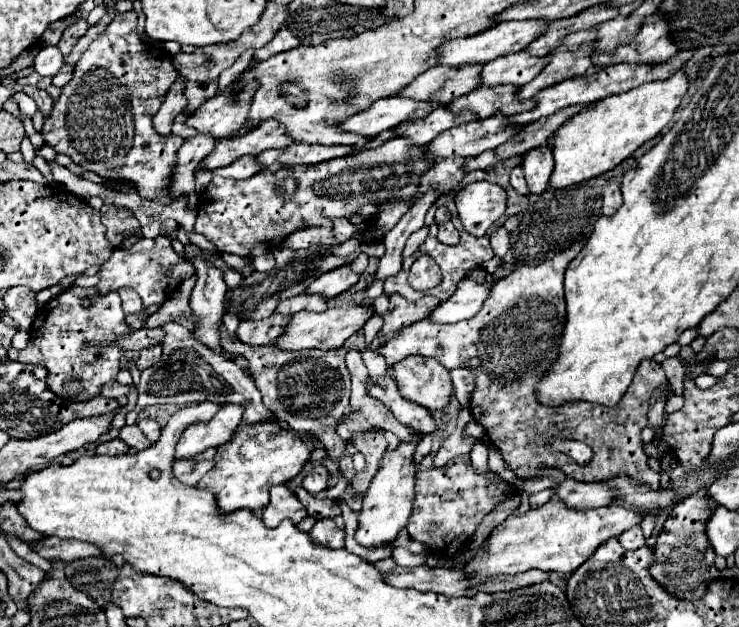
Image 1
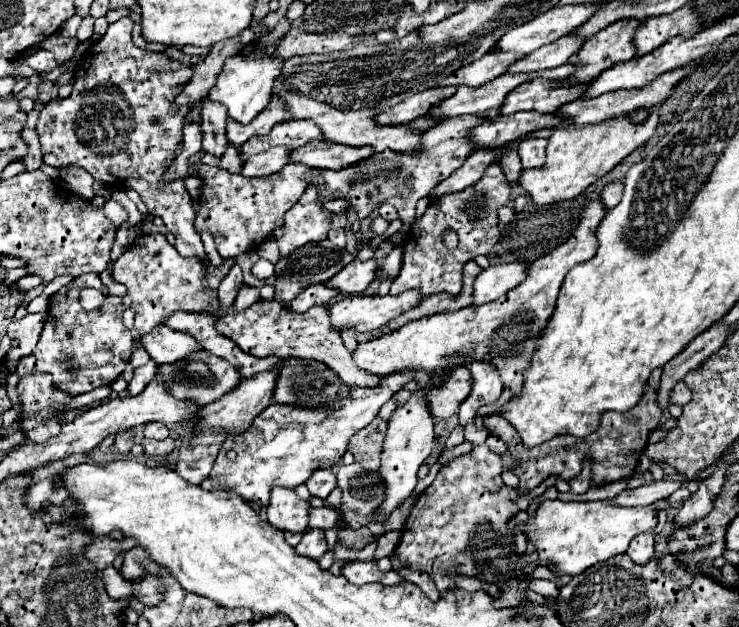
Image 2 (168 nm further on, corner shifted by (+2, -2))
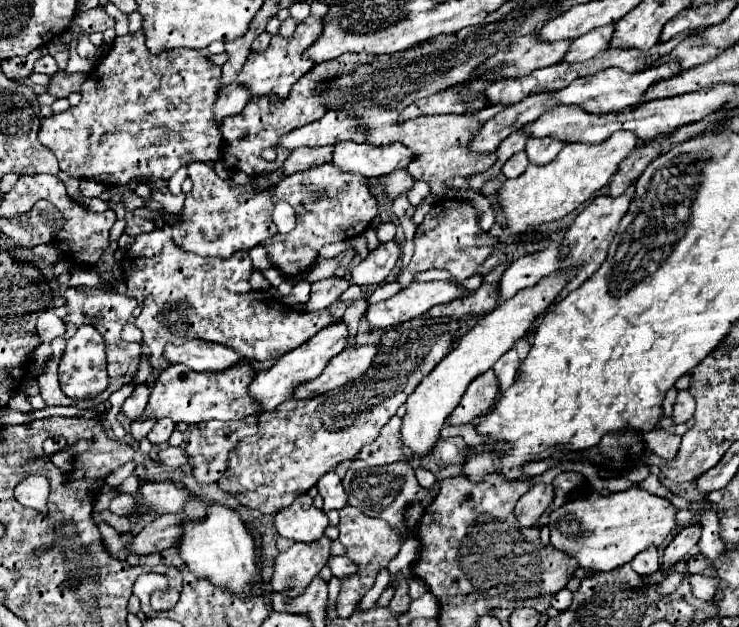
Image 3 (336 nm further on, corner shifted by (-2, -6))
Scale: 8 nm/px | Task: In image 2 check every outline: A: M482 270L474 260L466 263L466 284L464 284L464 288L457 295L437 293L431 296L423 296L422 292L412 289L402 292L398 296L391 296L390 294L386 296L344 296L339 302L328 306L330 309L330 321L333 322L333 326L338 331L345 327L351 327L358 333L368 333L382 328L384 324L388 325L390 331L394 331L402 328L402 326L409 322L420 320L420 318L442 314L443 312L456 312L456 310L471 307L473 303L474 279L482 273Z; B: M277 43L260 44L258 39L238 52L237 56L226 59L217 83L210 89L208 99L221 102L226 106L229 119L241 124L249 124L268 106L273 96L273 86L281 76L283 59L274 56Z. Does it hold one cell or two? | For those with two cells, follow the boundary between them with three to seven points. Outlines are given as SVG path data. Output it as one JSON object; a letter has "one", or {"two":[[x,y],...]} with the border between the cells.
{"A":{"two":[[425,296],[417,305],[392,318],[388,324]]},"B":"one"}

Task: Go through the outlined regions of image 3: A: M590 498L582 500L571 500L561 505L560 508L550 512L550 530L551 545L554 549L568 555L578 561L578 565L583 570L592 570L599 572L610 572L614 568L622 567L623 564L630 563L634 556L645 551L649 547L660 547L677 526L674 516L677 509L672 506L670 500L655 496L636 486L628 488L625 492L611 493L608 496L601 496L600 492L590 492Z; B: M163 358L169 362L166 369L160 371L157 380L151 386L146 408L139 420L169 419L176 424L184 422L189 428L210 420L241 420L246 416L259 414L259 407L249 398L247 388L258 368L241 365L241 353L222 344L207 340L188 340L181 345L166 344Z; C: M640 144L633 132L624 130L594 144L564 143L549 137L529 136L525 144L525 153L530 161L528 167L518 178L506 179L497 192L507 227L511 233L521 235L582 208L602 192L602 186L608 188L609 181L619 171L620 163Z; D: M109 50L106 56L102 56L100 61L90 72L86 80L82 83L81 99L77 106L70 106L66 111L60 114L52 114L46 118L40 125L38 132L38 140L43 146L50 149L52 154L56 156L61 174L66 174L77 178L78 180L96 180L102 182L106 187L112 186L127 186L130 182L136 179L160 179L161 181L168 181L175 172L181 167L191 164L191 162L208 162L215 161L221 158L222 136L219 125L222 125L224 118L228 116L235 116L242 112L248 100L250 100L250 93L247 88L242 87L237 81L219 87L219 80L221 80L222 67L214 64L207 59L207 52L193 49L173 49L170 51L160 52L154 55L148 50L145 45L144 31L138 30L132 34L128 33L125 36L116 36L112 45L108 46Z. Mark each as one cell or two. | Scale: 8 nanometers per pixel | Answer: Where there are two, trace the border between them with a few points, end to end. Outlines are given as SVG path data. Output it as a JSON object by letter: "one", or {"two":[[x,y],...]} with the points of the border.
{"A":"one","B":{"two":[[239,364],[221,371],[196,371],[182,364],[169,365]]},"C":{"two":[[565,143],[547,163],[539,165],[530,163]]},"D":{"two":[[221,87],[211,103],[213,119],[218,125]]}}

